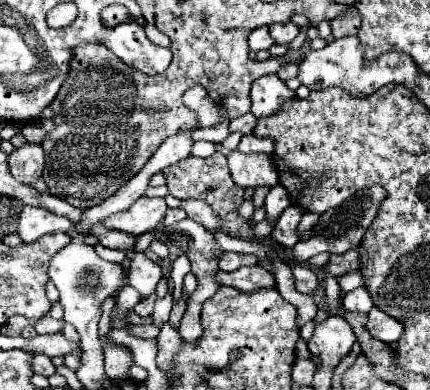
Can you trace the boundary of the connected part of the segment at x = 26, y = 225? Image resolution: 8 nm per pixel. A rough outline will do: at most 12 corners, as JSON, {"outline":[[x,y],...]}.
{"outline":[[23,206],[17,232],[31,244],[51,232],[69,234],[67,218]]}

